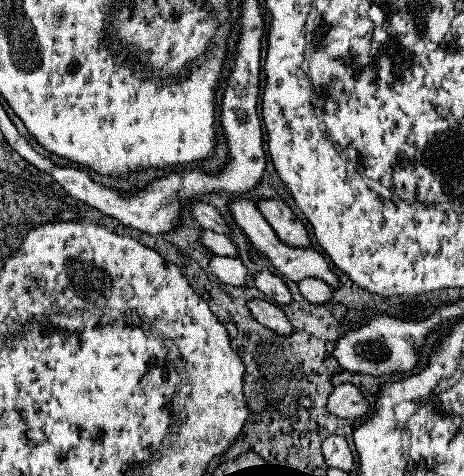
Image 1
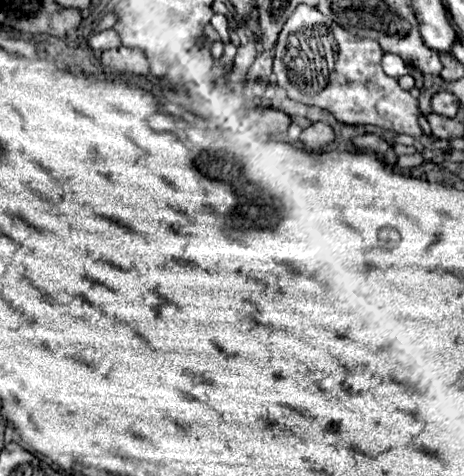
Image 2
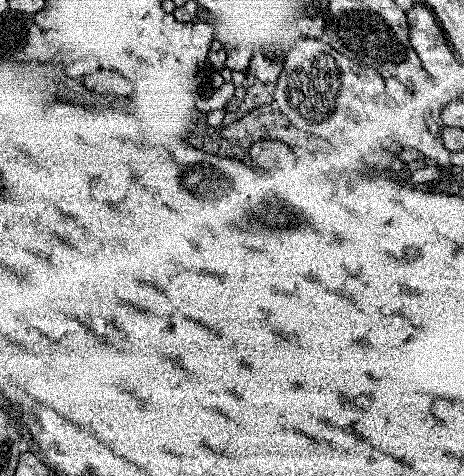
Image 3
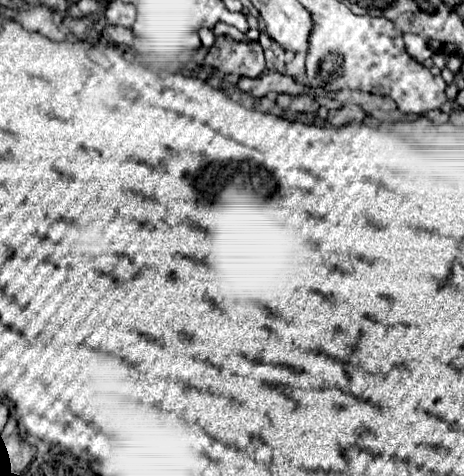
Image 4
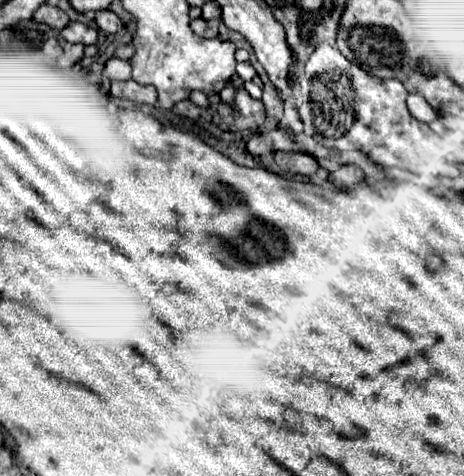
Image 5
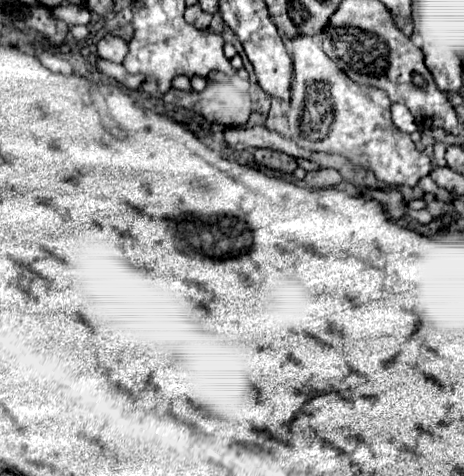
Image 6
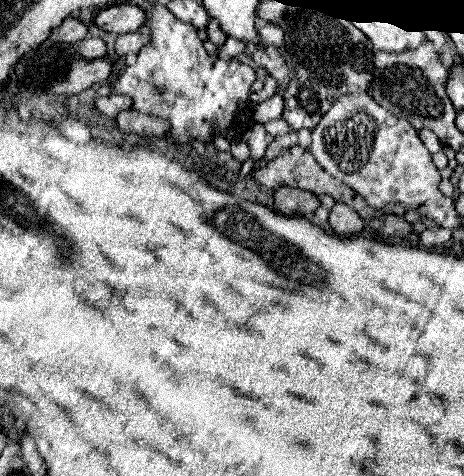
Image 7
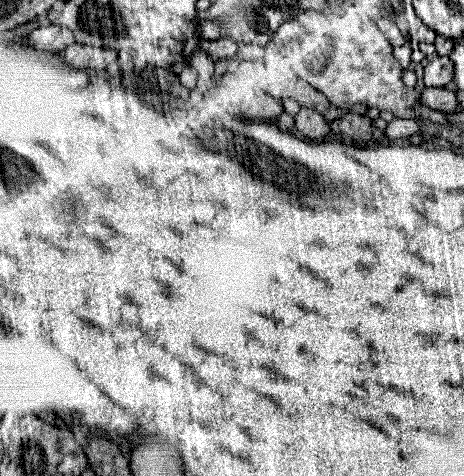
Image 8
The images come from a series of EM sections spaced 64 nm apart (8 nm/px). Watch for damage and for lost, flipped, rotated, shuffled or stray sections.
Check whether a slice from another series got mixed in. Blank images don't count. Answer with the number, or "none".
1

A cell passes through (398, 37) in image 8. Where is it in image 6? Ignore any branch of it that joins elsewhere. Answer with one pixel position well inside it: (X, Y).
(402, 117)

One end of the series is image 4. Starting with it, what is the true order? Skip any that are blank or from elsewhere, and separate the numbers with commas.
4, 6, 5, 2, 3, 7, 8

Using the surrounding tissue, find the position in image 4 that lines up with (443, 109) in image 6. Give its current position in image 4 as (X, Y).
(455, 32)

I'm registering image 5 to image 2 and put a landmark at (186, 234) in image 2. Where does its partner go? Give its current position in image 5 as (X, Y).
(201, 267)

